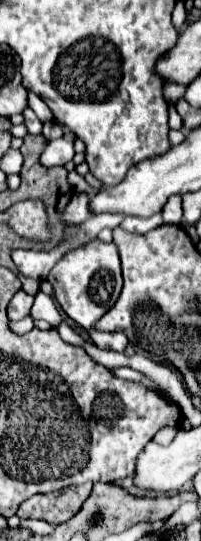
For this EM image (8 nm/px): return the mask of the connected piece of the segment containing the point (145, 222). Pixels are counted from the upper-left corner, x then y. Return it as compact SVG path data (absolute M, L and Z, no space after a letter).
M159 213L153 215L153 217L149 217L149 219L141 219L141 217L125 217L123 223L121 223L121 227L123 227L125 231L139 233L139 235L143 235L143 233L147 233L147 231L159 227L159 225L163 225L163 219L161 219Z

